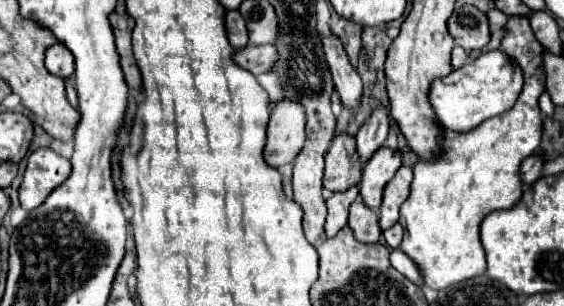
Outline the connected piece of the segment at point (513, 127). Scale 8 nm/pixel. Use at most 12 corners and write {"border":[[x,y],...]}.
{"border":[[510,16],[516,104],[416,162],[400,250],[424,286],[486,272],[480,222],[522,196],[542,136],[542,52]]}

